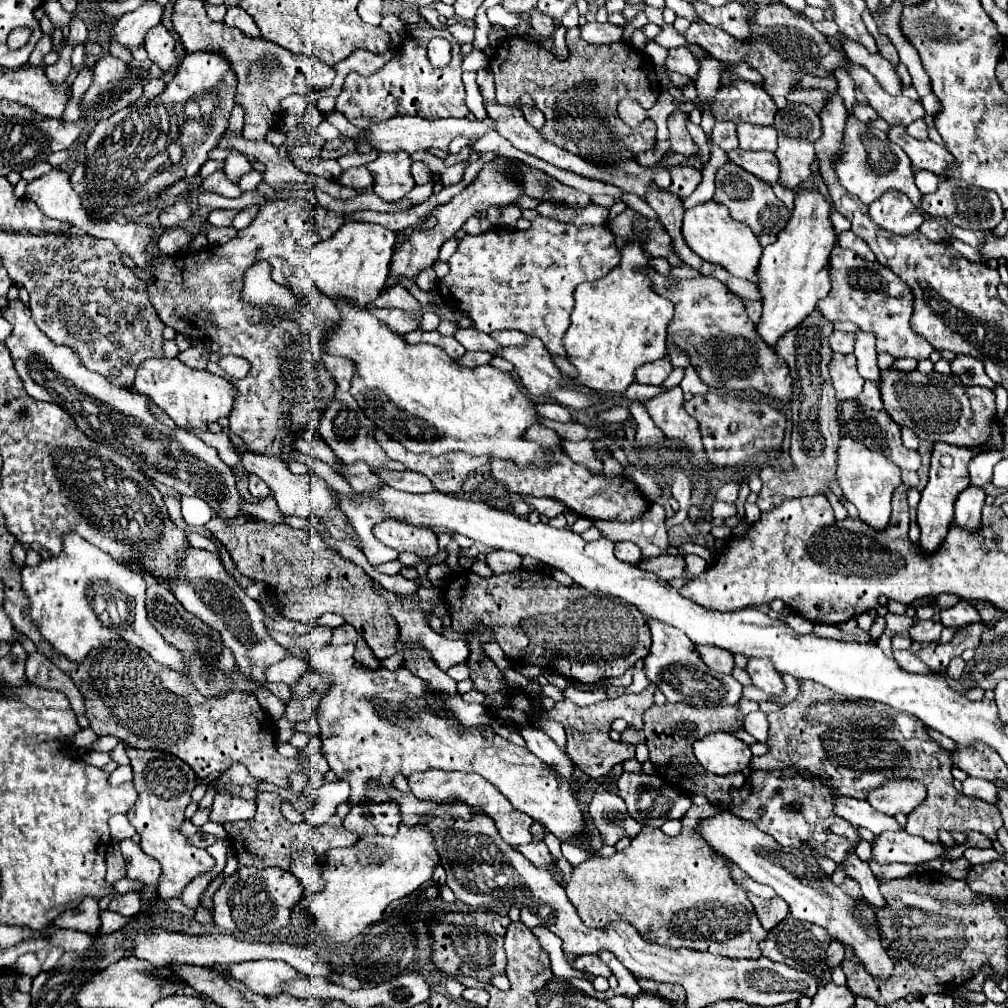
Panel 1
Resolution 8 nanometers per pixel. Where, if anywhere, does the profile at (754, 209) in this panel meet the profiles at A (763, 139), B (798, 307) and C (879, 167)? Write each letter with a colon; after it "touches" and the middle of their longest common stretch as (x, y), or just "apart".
A: apart
B: touches (785, 225)
C: apart

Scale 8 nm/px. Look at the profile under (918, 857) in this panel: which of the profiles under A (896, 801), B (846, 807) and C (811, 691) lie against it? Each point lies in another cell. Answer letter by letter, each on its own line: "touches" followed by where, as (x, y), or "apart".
A: apart
B: touches (889, 830)
C: touches (920, 836)

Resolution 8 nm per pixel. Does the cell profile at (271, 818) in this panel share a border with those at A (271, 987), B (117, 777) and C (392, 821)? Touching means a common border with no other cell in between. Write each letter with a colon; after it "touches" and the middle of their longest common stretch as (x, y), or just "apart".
A: apart
B: apart
C: touches (349, 830)

